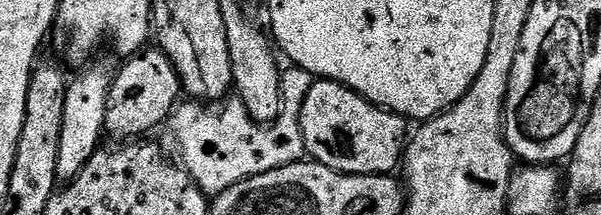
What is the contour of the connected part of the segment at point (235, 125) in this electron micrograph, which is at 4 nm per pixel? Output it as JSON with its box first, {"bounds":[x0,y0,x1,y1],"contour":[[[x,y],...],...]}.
{"bounds":[167,65,315,195],"contour":[[[290,65],[288,69],[281,76],[281,115],[271,124],[255,121],[236,96],[208,104],[185,100],[174,109],[167,126],[173,129],[173,138],[181,149],[180,161],[185,171],[205,195],[222,194],[243,180],[263,176],[263,172],[295,164],[306,157],[301,113],[315,79],[301,66]]]}

